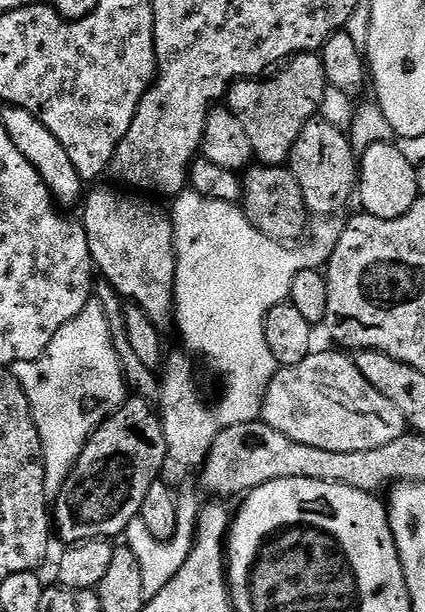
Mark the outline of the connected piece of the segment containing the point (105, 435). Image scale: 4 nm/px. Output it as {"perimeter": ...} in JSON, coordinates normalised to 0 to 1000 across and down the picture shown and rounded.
{"perimeter":[[[296,652],[294,658],[219,704],[195,742],[186,742],[172,776],[158,779],[144,802],[132,806],[120,830],[120,850],[129,869],[153,881],[155,891],[193,889],[198,882],[256,882],[282,877],[311,848],[329,845],[336,814],[346,801],[381,776],[379,763],[393,758],[395,729],[386,719],[386,699],[372,668],[348,654]]]}

